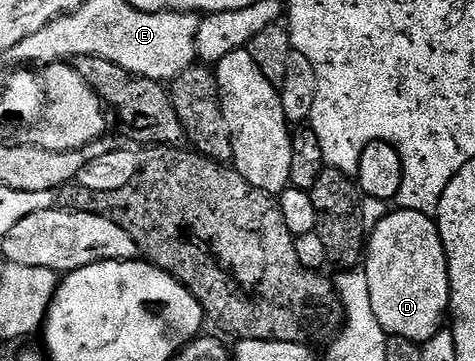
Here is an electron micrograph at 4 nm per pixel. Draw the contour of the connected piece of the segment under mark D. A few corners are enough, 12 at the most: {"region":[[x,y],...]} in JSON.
{"region":[[438,222],[373,223],[365,270],[388,336],[422,345],[449,315]]}

